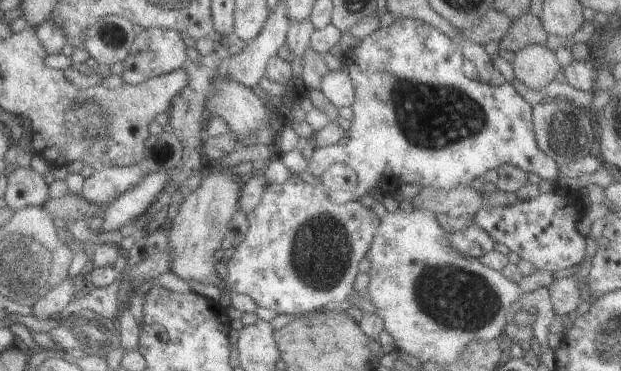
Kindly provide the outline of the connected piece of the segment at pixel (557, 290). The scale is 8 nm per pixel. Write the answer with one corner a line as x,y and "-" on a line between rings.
575,276
553,279
547,286
553,313
557,318
575,310
579,299
581,281

